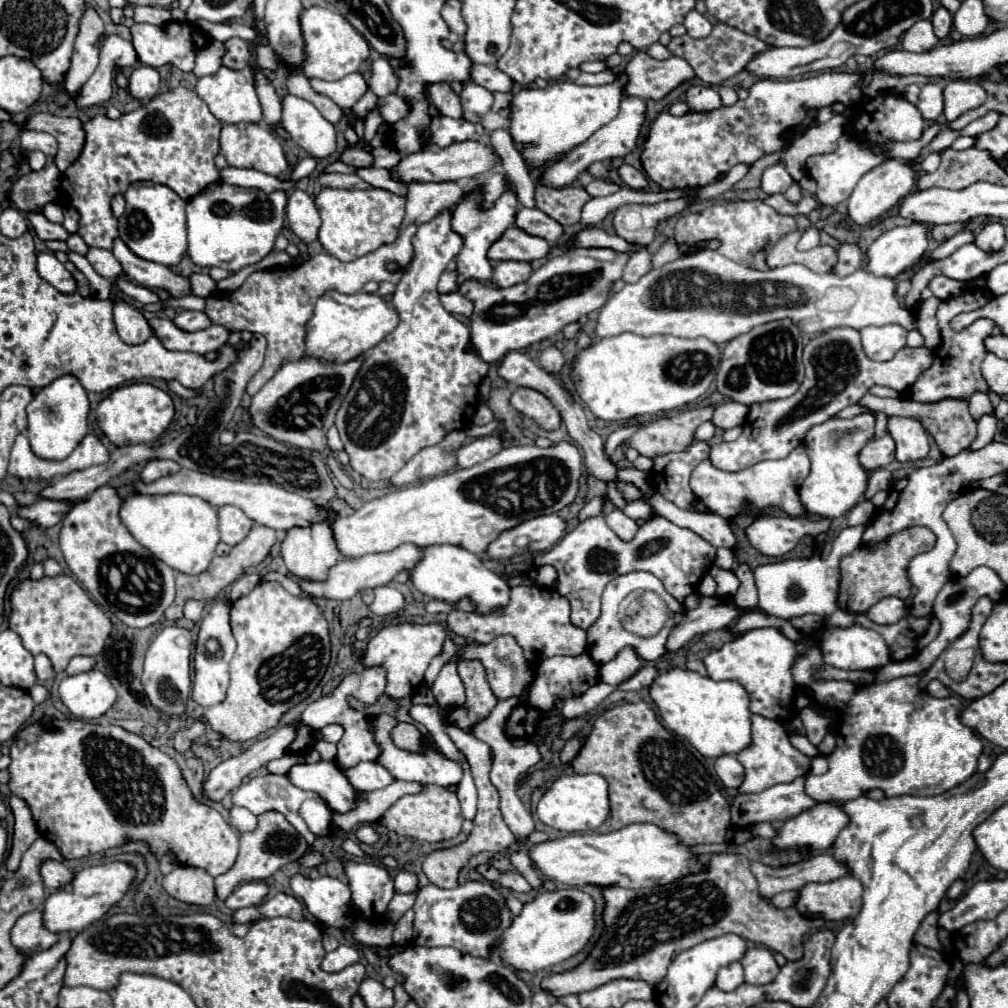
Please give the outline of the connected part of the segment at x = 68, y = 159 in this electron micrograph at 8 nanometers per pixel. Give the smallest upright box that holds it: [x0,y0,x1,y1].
[26,113,84,171]

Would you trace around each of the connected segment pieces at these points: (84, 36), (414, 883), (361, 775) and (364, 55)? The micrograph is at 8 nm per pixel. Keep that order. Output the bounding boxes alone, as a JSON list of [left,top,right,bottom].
[[64,5,104,93],[394,871,418,893],[344,763,394,791],[300,7,370,81]]

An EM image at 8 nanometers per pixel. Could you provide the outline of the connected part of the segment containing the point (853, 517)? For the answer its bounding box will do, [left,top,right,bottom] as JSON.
[848,501,876,527]

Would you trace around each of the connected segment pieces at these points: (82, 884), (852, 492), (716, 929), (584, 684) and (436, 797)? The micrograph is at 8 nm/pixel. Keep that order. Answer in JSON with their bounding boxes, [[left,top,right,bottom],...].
[[42,861,134,933],[800,413,876,519],[540,853,824,995],[528,653,598,711],[378,785,464,843]]

